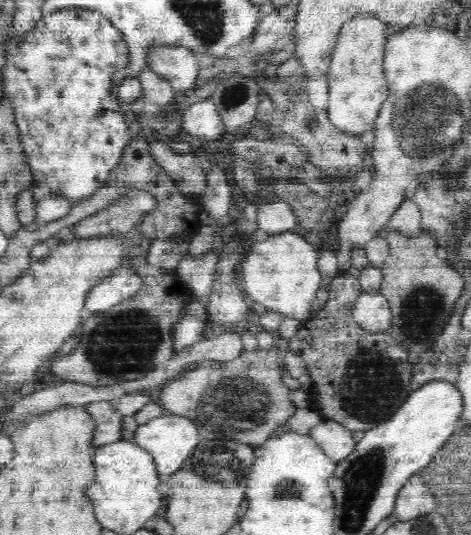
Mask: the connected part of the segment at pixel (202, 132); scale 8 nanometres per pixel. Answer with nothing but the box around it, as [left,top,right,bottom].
[182,98,226,141]

